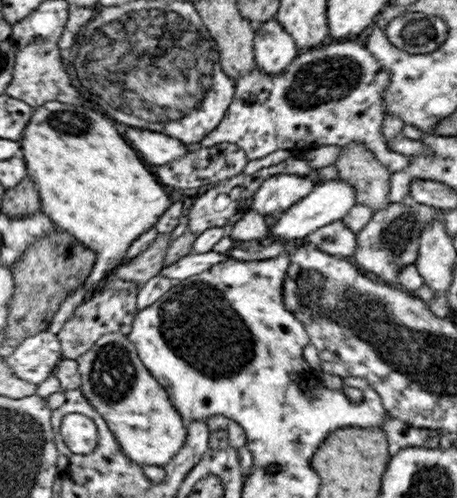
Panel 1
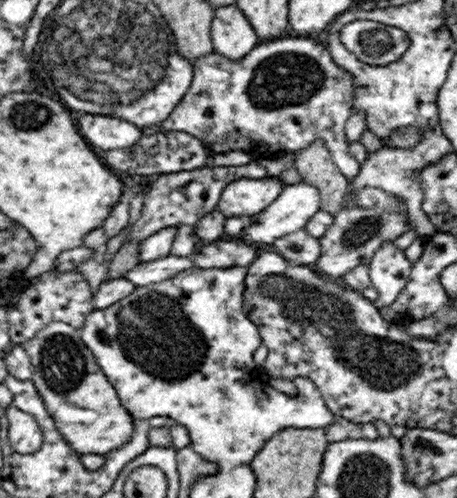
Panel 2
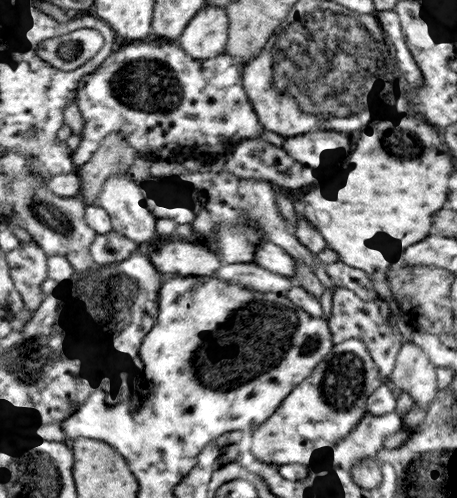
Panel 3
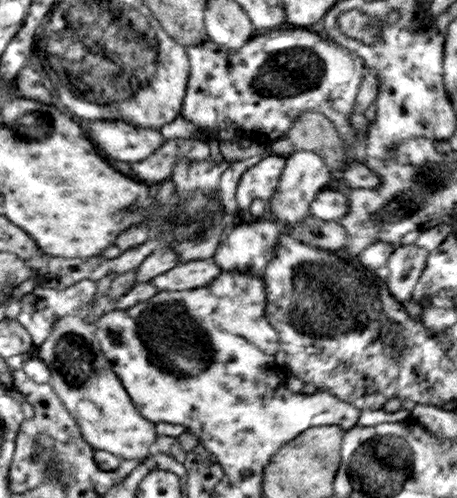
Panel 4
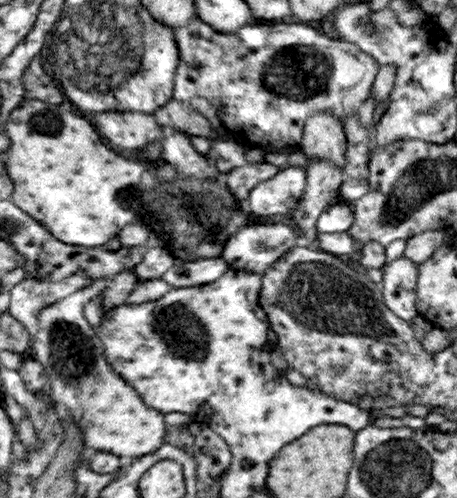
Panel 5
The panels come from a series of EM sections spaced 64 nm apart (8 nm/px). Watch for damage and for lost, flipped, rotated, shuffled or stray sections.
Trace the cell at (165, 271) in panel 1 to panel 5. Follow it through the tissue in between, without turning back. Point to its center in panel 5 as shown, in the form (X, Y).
(205, 272)

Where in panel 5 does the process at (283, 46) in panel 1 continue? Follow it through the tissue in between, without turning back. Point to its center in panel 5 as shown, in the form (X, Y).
(221, 8)

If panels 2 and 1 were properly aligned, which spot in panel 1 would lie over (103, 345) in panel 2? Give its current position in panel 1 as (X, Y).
(148, 342)

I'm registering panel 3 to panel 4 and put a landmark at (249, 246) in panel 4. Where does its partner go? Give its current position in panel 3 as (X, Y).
(175, 258)

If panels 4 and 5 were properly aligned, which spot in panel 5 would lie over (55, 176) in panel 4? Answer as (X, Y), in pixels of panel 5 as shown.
(62, 166)

